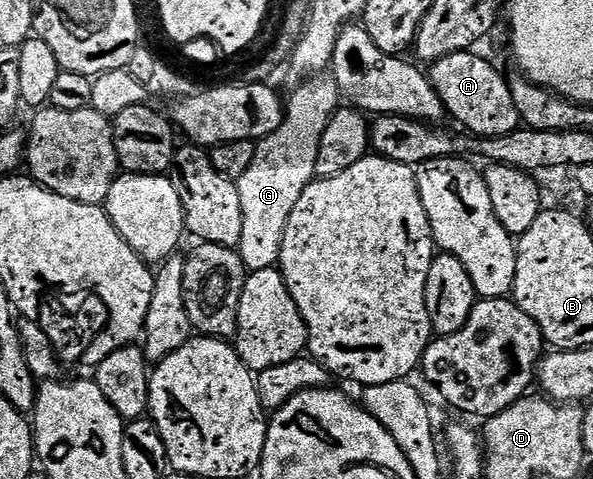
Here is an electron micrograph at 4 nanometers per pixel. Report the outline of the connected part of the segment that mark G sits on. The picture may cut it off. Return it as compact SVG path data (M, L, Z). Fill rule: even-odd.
M317 75L297 86L300 87L288 98L282 124L257 143L254 164L236 182L243 210L242 240L238 249L249 271L274 268L279 263L290 214L316 176L322 133L342 104L340 89L331 75Z

